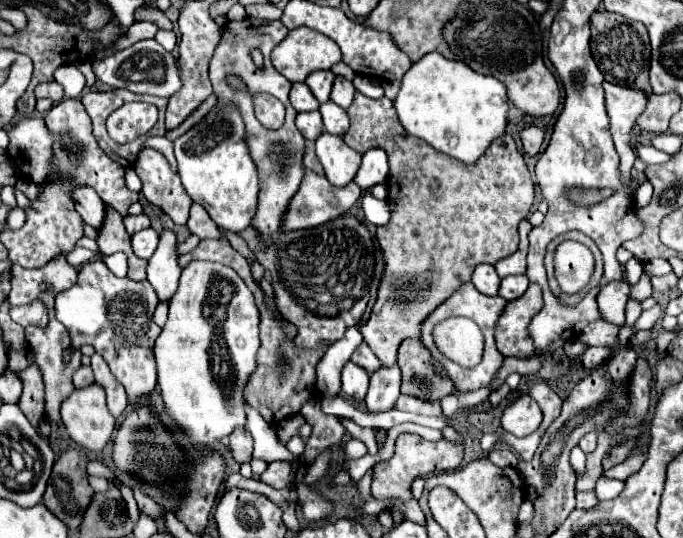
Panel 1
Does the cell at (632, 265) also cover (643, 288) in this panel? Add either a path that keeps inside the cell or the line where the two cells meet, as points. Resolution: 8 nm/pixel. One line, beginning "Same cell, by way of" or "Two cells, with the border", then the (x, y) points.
Two cells, with the border (631, 287), (635, 287), (635, 285), (640, 281), (644, 268)

